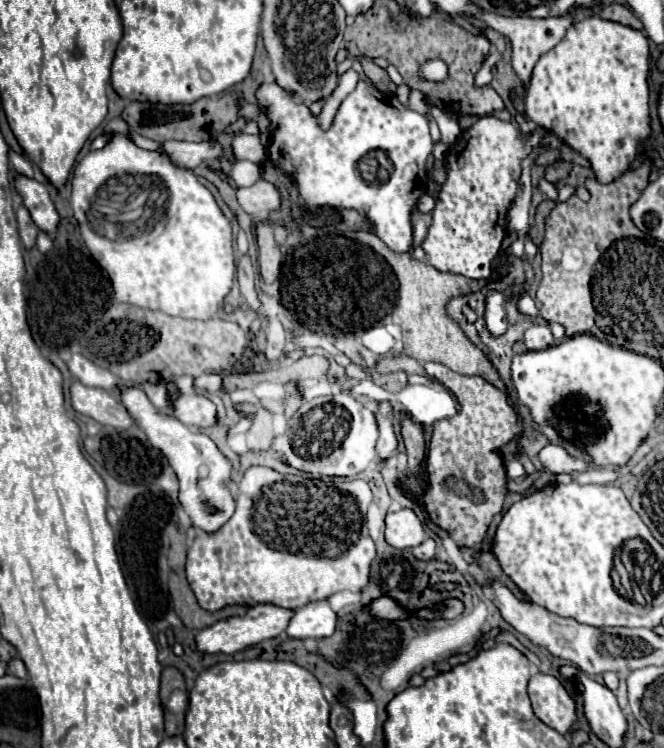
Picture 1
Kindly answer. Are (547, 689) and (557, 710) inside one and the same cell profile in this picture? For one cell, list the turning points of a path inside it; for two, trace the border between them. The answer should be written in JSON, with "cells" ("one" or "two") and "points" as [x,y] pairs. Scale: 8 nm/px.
{"cells":"one","points":[[552,700]]}

